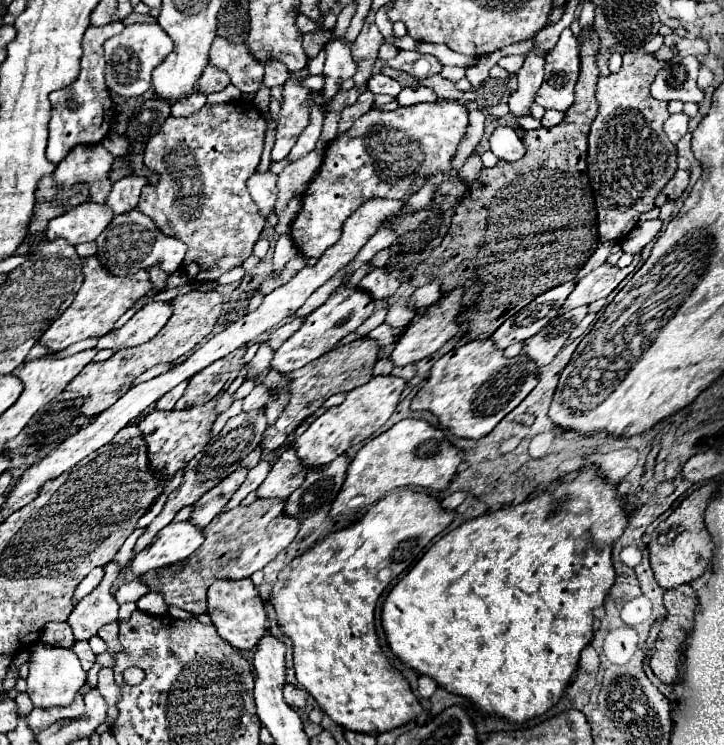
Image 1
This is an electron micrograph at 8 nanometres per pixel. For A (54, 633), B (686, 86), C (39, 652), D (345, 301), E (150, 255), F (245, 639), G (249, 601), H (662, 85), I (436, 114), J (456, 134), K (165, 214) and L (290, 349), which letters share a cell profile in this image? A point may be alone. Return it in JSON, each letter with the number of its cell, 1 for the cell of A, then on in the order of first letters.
{"A":1,"B":2,"C":3,"D":4,"E":5,"F":6,"G":6,"H":2,"I":7,"J":7,"K":8,"L":4}

